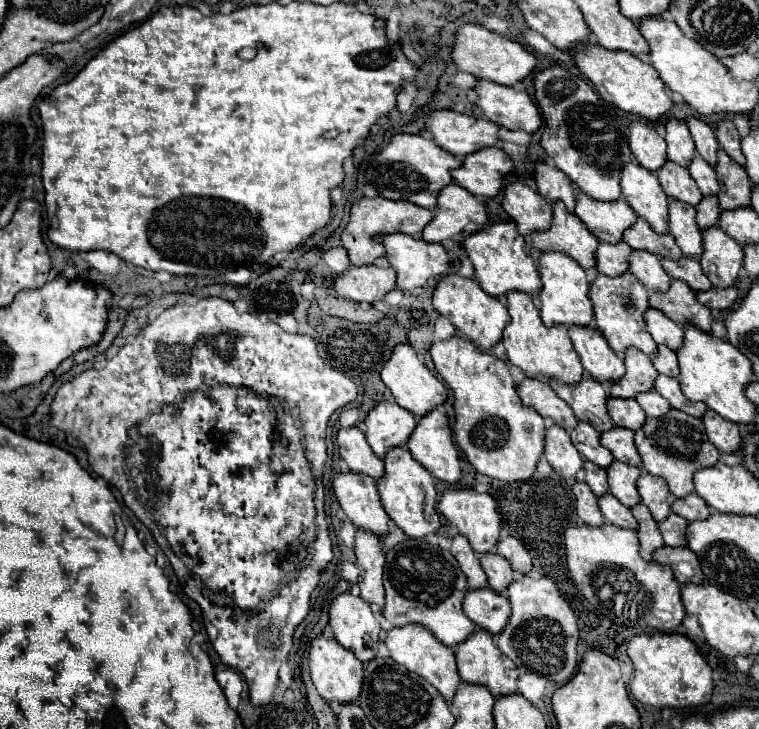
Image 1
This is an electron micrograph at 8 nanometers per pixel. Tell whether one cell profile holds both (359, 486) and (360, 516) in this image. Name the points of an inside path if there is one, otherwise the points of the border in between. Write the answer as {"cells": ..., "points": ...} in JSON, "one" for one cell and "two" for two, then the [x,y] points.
{"cells":"one","points":[[359,502]]}

